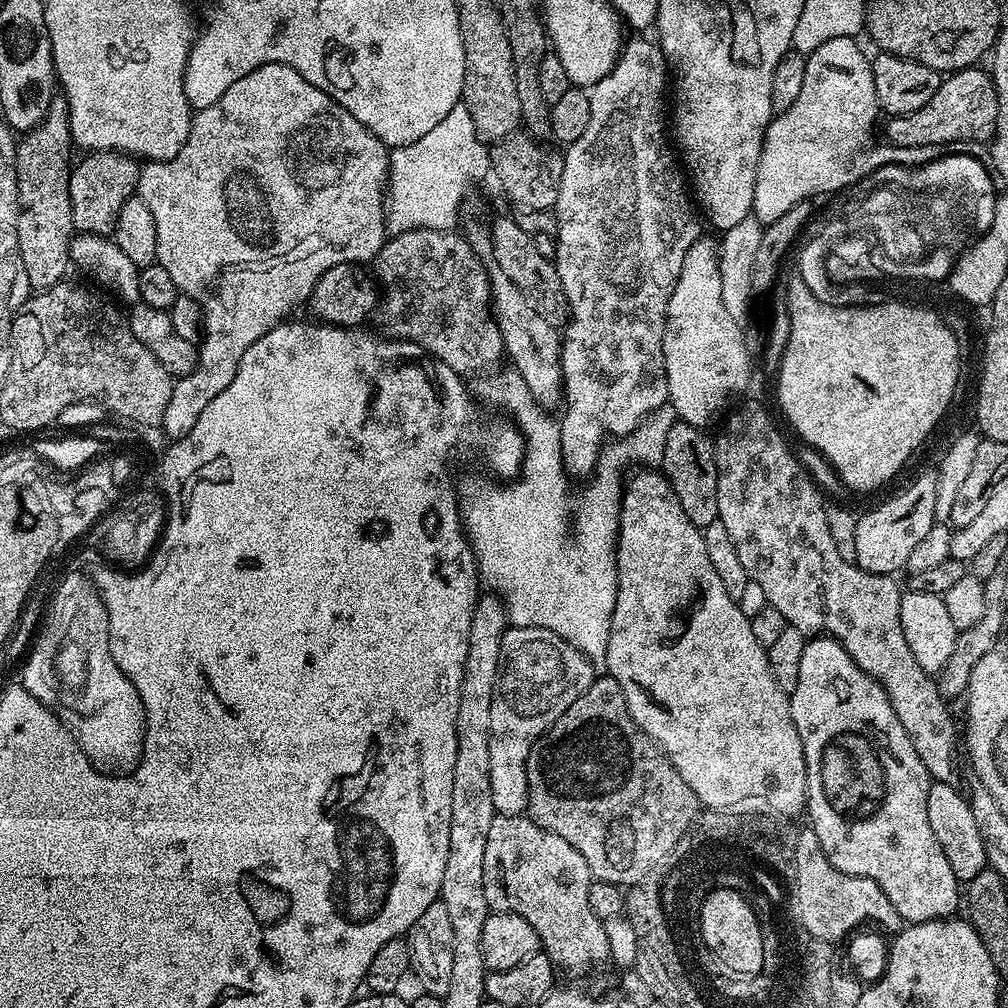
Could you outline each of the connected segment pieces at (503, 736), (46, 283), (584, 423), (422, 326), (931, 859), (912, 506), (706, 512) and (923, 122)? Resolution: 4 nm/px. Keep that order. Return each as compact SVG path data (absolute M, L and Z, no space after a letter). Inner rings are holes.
M543 628L505 629L500 677L490 706L490 794L501 816L521 815L528 807L528 755L548 727L592 684L594 665L562 638Z
M53 95L48 113L38 128L33 128L16 145L16 169L18 170L18 250L22 250L22 266L26 266L26 278L36 292L61 283L70 269L71 244L74 237L72 211L70 210L70 174L74 167L74 141L68 121L68 103L63 95Z
M655 39L632 40L629 44L627 41L621 47L614 70L610 70L610 74L606 74L606 78L602 78L597 84L591 85L588 92L590 126L586 126L586 134L582 134L582 138L578 138L578 142L567 145L566 151L563 153L564 173L558 190L558 202L554 209L556 213L556 257L554 263L570 309L570 319L563 329L560 345L560 365L564 371L562 394L566 402L568 398L568 406L564 410L564 418L561 418L559 425L564 471L572 478L576 478L576 476L591 477L596 462L600 458L602 445L605 443L604 435L607 432L616 432L612 434L630 433L635 428L639 428L651 412L669 403L666 362L664 361L664 331L670 306L670 294L674 294L676 279L678 274L682 274L682 262L686 262L686 254L694 246L696 240L701 239L700 224L702 225L702 220L690 199L690 192L686 187L681 165L670 147L669 137L668 140L664 137L664 87L668 84L668 76L670 84L670 65L664 59L664 52Z
M419 228L397 232L385 239L370 262L371 271L382 289L380 303L374 313L374 320L380 323L379 331L385 337L422 346L434 358L446 362L446 366L461 378L475 377L496 366L491 364L498 363L500 359L503 361L506 353L502 334L492 316L492 277L489 269L484 269L484 263L467 239L456 230L443 232Z
M821 634L804 645L798 686L794 686L788 705L806 758L806 816L812 819L810 831L818 838L829 862L846 874L878 882L882 894L898 910L901 921L921 924L951 917L955 913L952 911L961 907L962 884L954 870L950 870L950 862L946 862L934 830L930 830L926 794L933 781L902 722L898 722L886 690L856 665L839 642Z
M929 474L918 477L909 488L902 489L897 496L882 501L865 516L861 515L857 519L854 534L854 563L862 570L883 576L899 573L899 568L903 569L907 565L914 546L918 546L918 542L922 542L932 525L937 523L934 514L935 501L936 477Z
M677 418L674 426L666 433L666 450L662 471L670 482L686 518L694 526L703 529L720 519L718 514L718 470L716 469L716 446L713 437L707 436L704 428L695 428L693 424Z
M983 67L962 68L945 75L934 98L914 114L893 116L884 132L887 143L898 148L925 148L965 142L988 142L995 137L998 122L996 83ZM964 140L964 141L963 141Z

